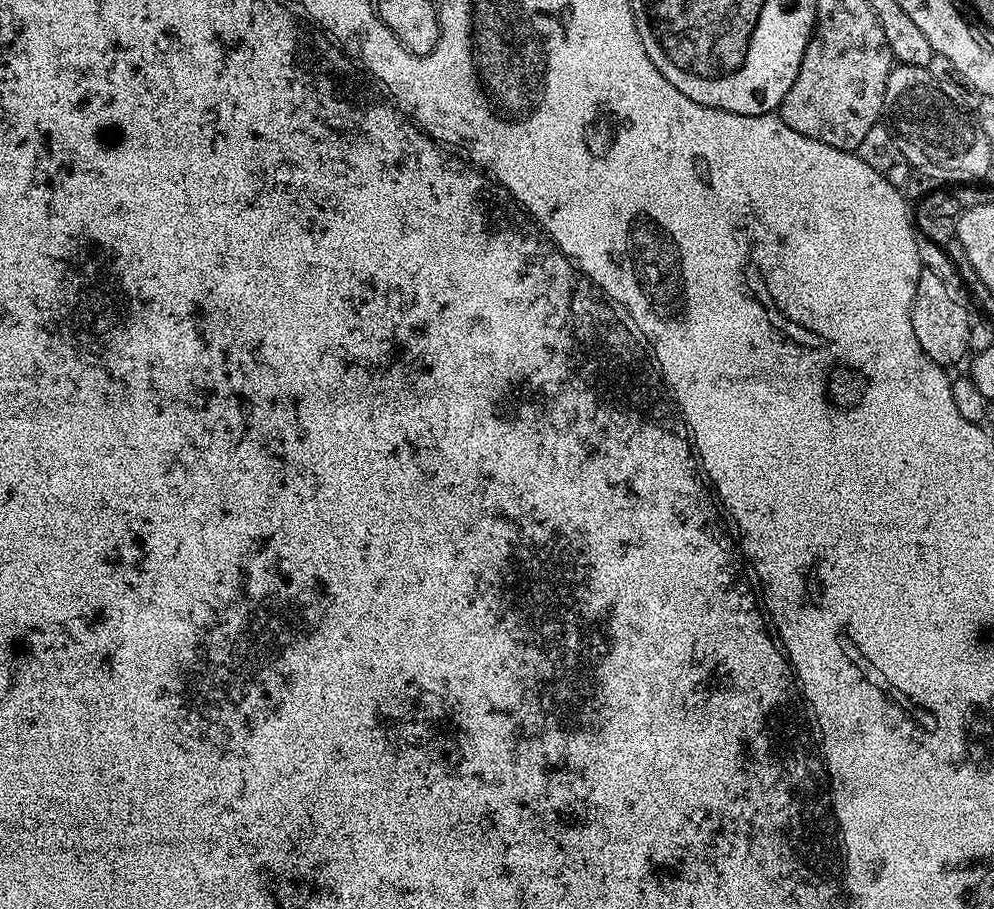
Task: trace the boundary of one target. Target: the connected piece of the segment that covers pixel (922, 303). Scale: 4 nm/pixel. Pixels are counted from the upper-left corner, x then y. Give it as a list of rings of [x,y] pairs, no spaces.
[[[921,271],[918,286],[914,290],[912,325],[918,346],[922,346],[924,353],[936,364],[949,366],[969,355],[968,339],[972,320],[967,310],[956,301],[955,294],[948,289],[947,282],[936,272]]]

